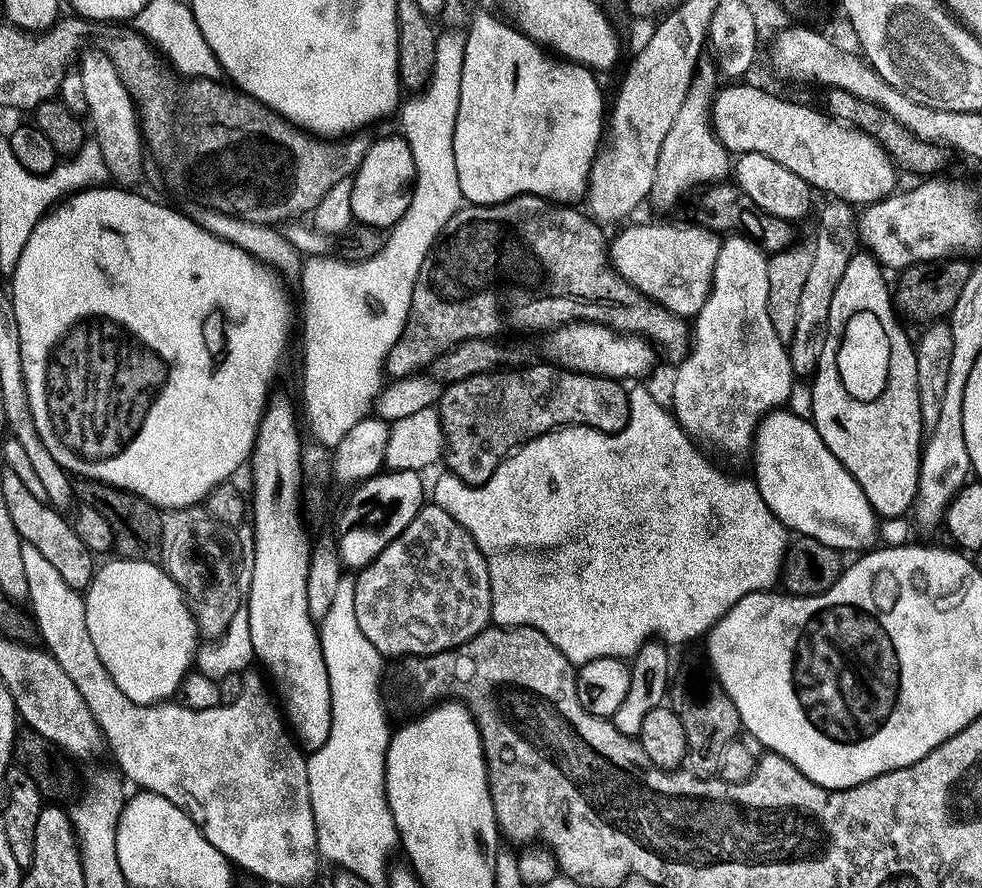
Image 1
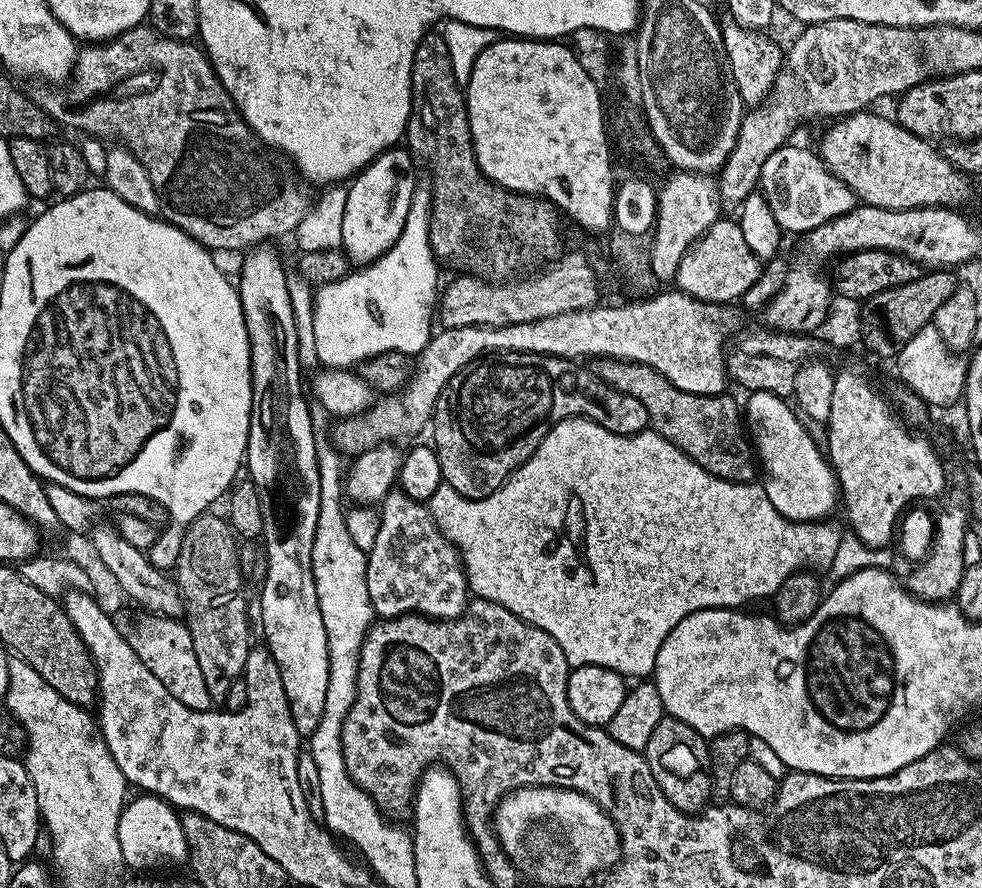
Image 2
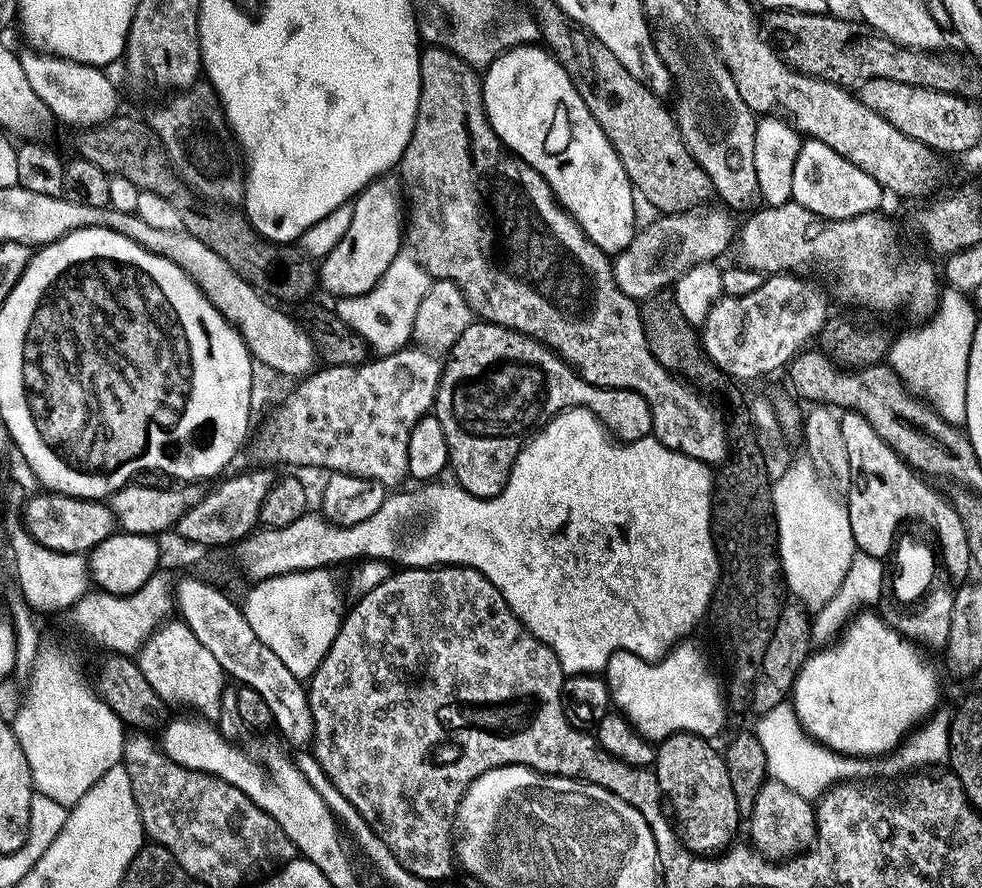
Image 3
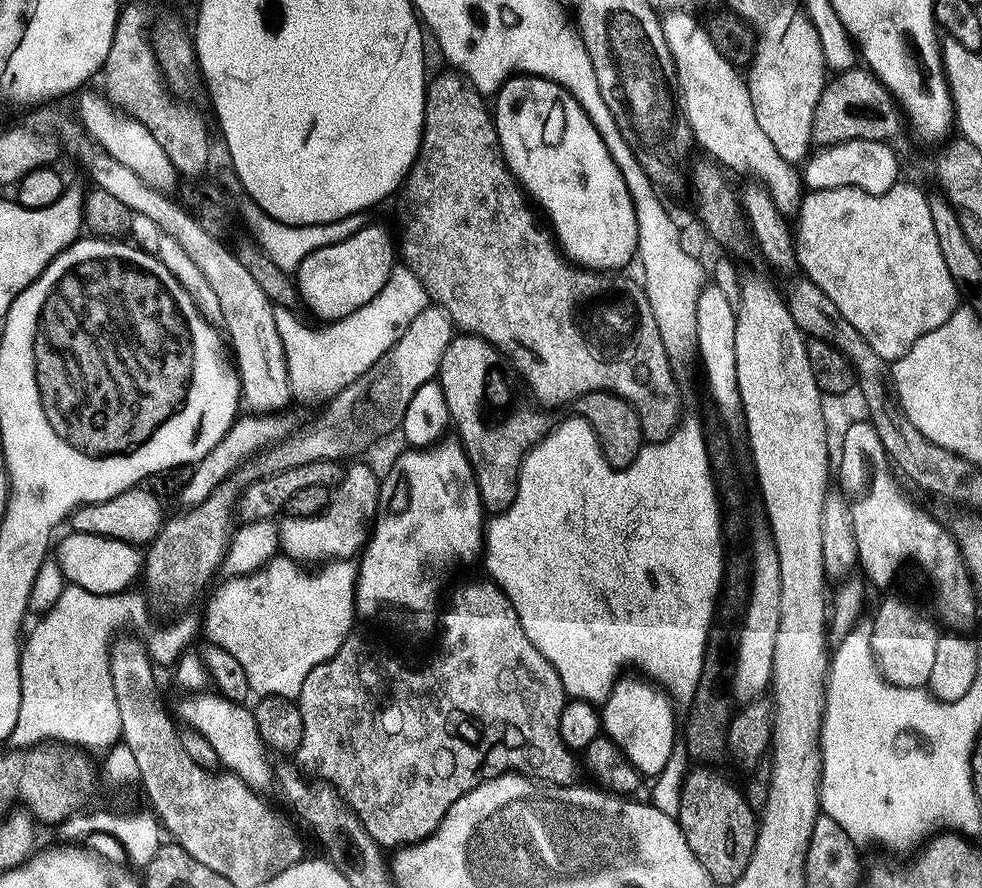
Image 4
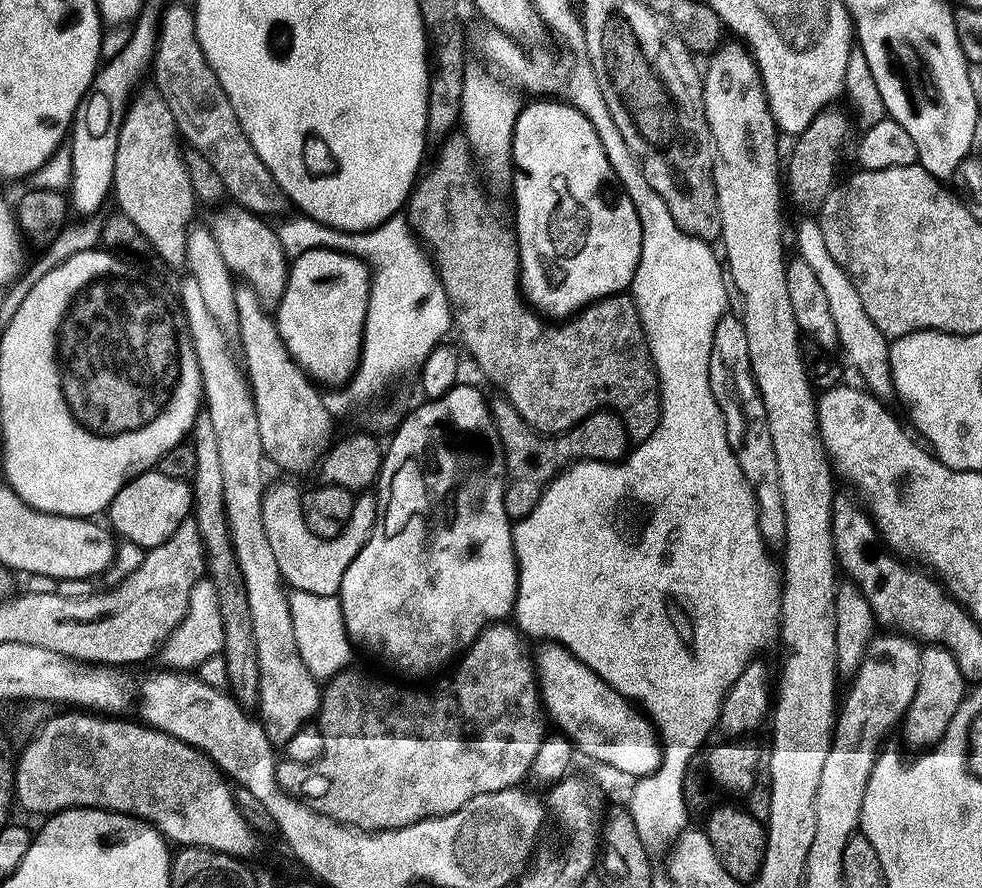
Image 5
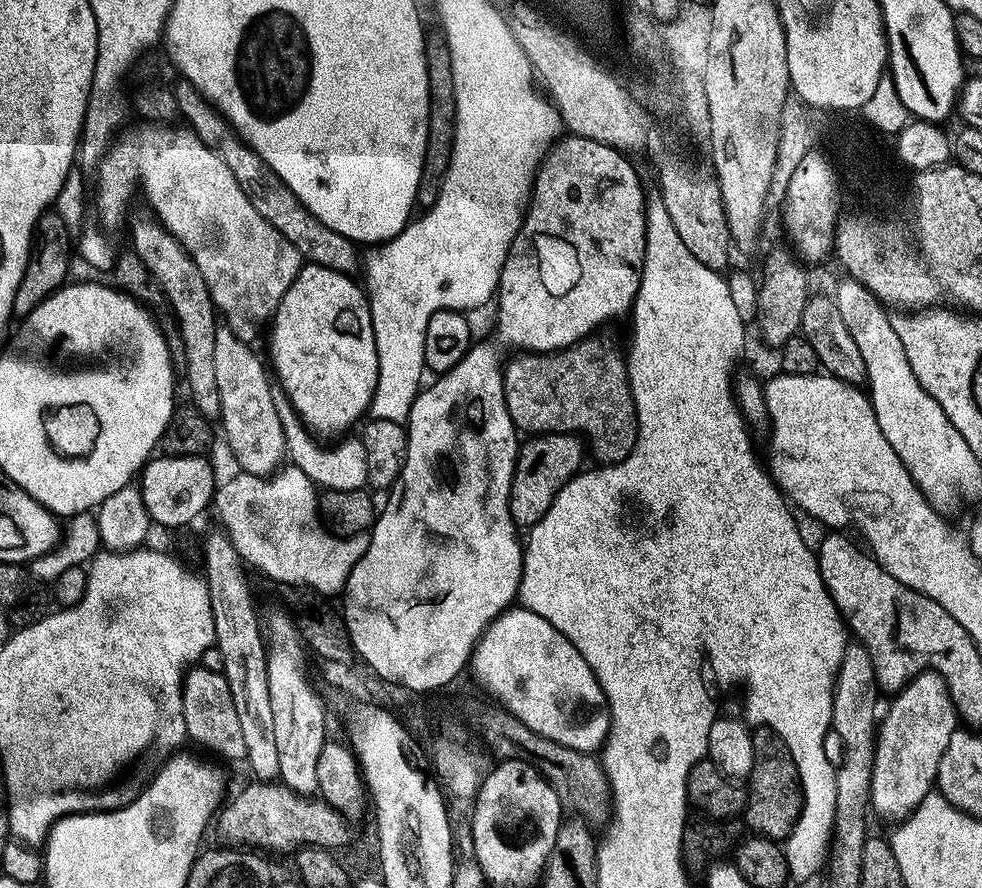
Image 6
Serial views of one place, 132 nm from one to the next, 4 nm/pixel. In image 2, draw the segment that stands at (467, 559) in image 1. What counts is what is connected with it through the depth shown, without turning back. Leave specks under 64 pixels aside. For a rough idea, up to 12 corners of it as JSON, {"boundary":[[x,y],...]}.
{"boundary":[[384,497],[366,552],[380,618],[456,620],[456,545],[427,503]]}

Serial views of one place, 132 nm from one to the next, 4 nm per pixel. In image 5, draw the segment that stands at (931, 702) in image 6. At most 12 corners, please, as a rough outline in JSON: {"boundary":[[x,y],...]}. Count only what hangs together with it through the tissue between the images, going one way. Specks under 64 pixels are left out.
{"boundary":[[920,650],[917,689],[902,721],[905,742],[943,738],[965,695],[954,654]]}

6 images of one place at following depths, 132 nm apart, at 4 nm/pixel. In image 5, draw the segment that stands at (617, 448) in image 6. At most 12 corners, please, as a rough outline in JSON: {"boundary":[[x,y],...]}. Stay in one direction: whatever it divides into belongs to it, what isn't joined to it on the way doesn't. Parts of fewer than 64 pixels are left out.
{"boundary":[[463,134],[406,215],[455,335],[529,426],[662,411],[628,294],[549,322]]}

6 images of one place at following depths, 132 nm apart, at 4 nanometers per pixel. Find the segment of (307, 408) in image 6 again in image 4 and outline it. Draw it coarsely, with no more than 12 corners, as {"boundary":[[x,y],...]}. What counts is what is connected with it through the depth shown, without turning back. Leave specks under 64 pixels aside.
{"boundary":[[364,232],[290,265],[314,320],[339,322],[382,286],[390,240]]}

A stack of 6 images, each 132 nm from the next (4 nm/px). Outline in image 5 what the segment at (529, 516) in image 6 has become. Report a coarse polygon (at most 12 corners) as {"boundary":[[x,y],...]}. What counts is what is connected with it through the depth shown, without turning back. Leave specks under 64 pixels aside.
{"boundary":[[503,398],[490,404],[504,505],[522,520],[569,464],[619,462],[617,412],[538,432]]}

